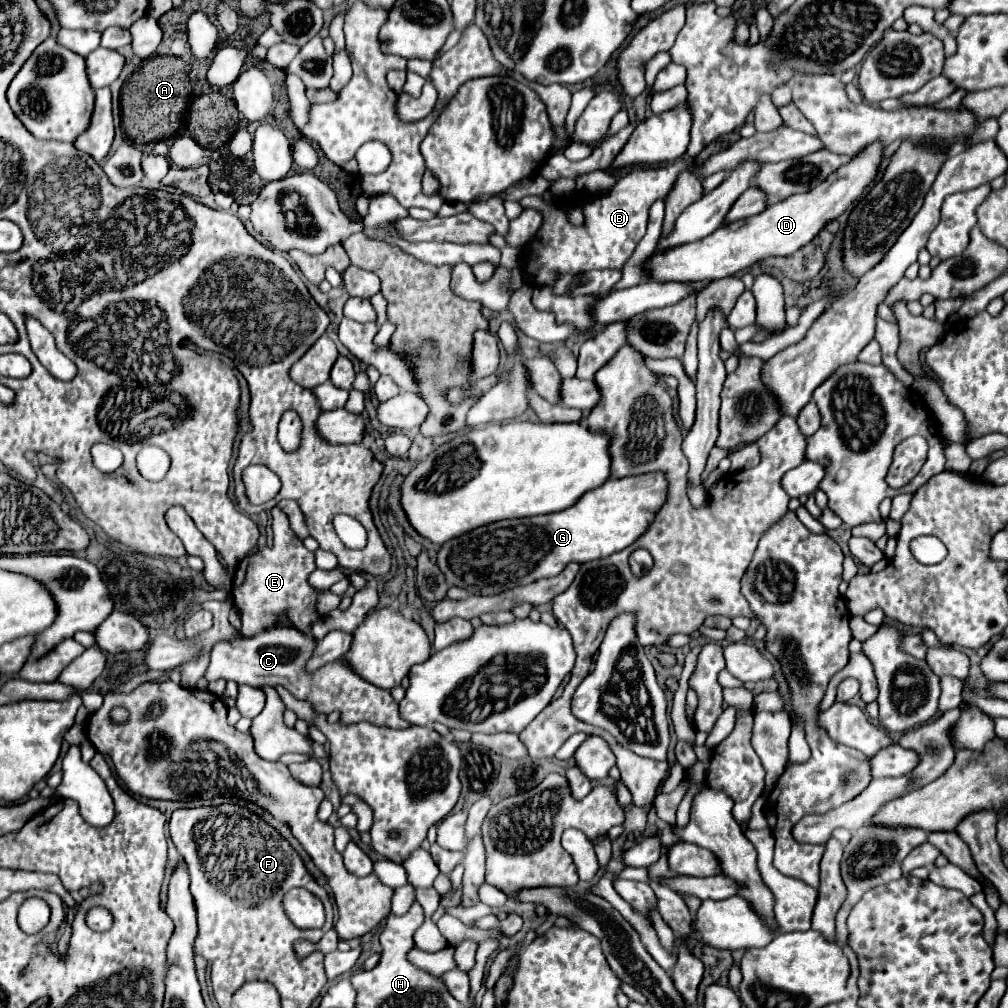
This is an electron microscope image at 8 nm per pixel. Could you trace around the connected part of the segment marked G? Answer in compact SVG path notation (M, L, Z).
M650 472L642 476L628 476L620 480L606 480L600 488L588 490L572 508L532 516L532 518L518 518L518 520L500 520L486 526L480 526L468 534L462 534L454 540L448 540L436 558L440 572L446 576L448 584L468 590L474 596L492 596L506 592L516 586L532 584L540 578L558 576L570 562L584 564L598 558L606 558L614 552L624 550L630 546L638 536L646 532L654 514L666 502L666 480L660 472Z

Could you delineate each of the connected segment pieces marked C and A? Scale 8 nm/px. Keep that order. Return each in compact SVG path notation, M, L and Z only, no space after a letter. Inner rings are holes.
M270 628L260 632L254 638L240 638L234 642L218 642L210 650L210 666L204 678L218 680L234 680L238 684L250 684L256 688L264 686L284 686L292 696L300 700L308 700L312 708L320 714L330 714L334 710L340 712L340 724L358 724L370 722L386 728L408 728L406 720L398 716L398 704L392 700L388 690L376 688L364 682L358 674L354 674L346 662L336 660L320 668L318 672L304 672L304 664L308 656L312 656L316 642L310 636L300 634L294 628Z
M154 56L142 62L140 70L134 72L122 88L122 128L134 144L148 144L168 140L180 128L182 114L188 108L192 84L188 80L188 66L178 58Z

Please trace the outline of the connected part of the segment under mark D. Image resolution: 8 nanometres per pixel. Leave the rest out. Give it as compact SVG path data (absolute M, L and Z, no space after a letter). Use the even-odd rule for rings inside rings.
M872 144L862 150L850 164L836 170L828 176L820 188L814 188L804 194L790 196L788 200L776 202L768 206L764 212L750 216L746 220L736 220L728 226L720 226L716 232L708 234L704 240L696 240L692 244L684 244L684 248L672 248L672 252L664 252L664 256L656 256L656 252L648 258L652 260L652 280L660 282L680 282L680 280L714 280L734 276L750 268L752 264L768 258L768 256L788 256L808 244L826 222L838 218L852 202L856 202L864 188L870 186L876 178L876 170L880 166L882 146Z

